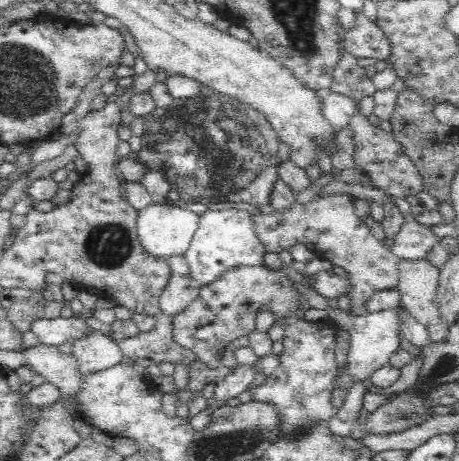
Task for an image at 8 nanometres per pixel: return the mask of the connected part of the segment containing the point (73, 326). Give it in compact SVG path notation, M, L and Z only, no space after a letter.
M54 318L36 320L30 331L39 338L39 342L46 346L60 346L65 342L73 343L75 340L87 337L92 330L80 318Z

